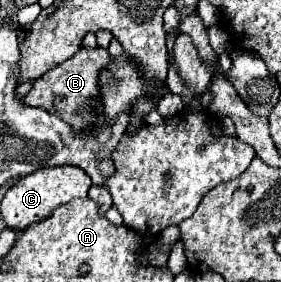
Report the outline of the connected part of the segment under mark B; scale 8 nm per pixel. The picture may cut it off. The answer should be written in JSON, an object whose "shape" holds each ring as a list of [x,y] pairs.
{"shape":[[[80,47],[78,53],[74,53],[70,59],[52,67],[40,79],[36,79],[34,87],[24,97],[26,105],[42,107],[48,113],[66,121],[74,129],[74,133],[82,133],[82,131],[90,129],[90,125],[94,125],[94,113],[98,113],[98,109],[102,109],[102,101],[98,97],[98,73],[102,69],[106,69],[106,65],[110,65],[108,49]]]}

